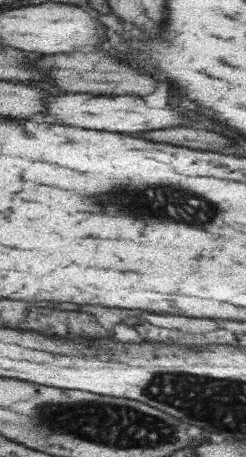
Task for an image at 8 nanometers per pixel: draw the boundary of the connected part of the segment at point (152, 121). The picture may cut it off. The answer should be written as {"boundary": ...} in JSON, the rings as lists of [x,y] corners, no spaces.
{"boundary":[[[63,95],[53,97],[49,101],[47,115],[61,125],[71,127],[83,127],[83,129],[101,129],[101,131],[121,131],[121,133],[133,133],[133,131],[153,131],[153,129],[167,129],[167,127],[181,127],[189,125],[185,123],[185,117],[177,113],[175,109],[153,109],[145,103],[145,99],[135,95],[123,95],[123,97],[103,97],[103,95]]]}

